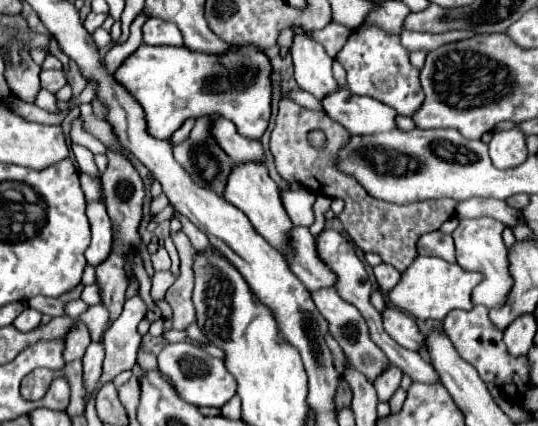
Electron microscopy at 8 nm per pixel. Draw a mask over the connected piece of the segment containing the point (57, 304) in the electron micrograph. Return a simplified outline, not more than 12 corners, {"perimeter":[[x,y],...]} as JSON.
{"perimeter":[[82,284],[60,298],[36,296],[28,304],[52,318],[64,316],[64,306],[78,300]]}

